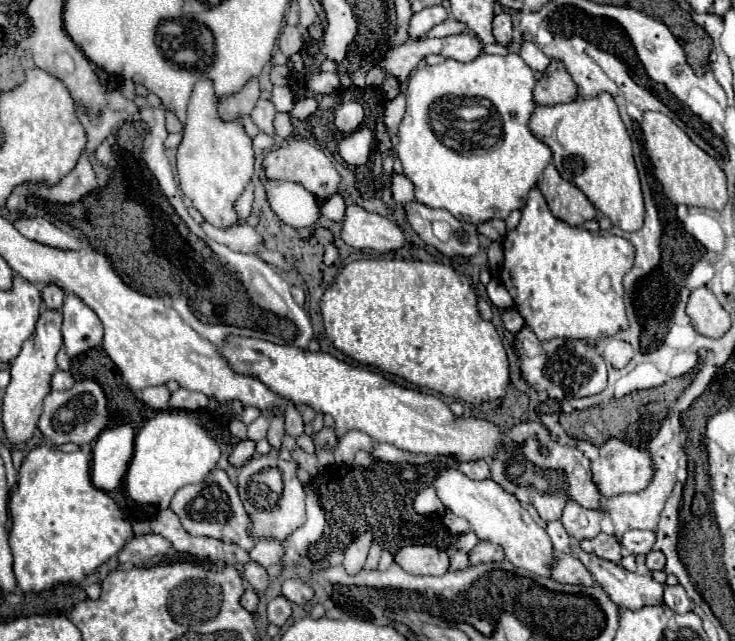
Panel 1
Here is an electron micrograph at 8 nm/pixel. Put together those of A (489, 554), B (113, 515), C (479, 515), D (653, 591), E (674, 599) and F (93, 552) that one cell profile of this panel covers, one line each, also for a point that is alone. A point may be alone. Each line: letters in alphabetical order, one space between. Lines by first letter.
A
B F
C
D
E

